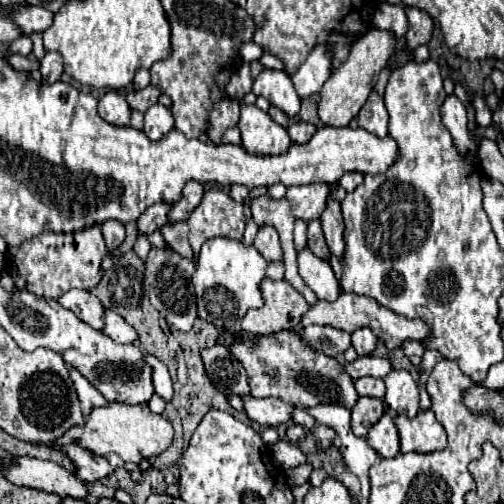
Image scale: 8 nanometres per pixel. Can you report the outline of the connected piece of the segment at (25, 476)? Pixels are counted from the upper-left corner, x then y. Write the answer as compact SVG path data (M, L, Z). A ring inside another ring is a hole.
M17 457L5 463L5 469L1 473L15 485L55 493L61 499L65 497L85 499L89 495L87 485L81 479L77 479L73 473L69 473L67 469L63 469L53 461L41 461L35 457Z

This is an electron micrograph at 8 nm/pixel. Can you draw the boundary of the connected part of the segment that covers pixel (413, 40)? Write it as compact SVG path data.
M403 7L403 9L409 19L409 31L405 35L405 49L415 51L419 45L425 45L431 39L433 19L417 7Z

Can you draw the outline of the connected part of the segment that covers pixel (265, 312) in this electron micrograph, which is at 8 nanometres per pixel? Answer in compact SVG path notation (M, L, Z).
M261 281L261 293L265 305L245 313L241 329L249 335L269 335L281 329L299 329L301 317L309 309L301 293L297 293L287 281Z

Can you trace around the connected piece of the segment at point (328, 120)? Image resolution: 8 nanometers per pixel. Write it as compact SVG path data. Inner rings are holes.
M369 29L369 33L361 35L351 51L349 57L341 63L341 67L337 67L331 77L327 79L327 83L321 89L321 103L319 103L319 117L325 125L331 127L345 127L349 125L351 119L357 117L359 109L365 105L369 93L373 91L377 77L381 73L381 69L387 65L389 57L395 51L395 43L397 37L393 31L385 31L385 29Z

